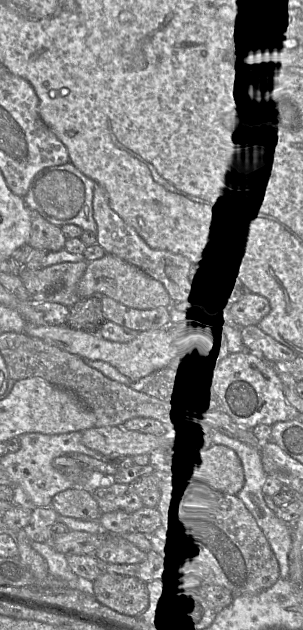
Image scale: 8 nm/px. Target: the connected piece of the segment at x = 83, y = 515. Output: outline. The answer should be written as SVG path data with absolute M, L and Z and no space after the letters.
M71 488L56 494L51 506L61 516L82 521L99 522L102 515L92 495L83 489Z

